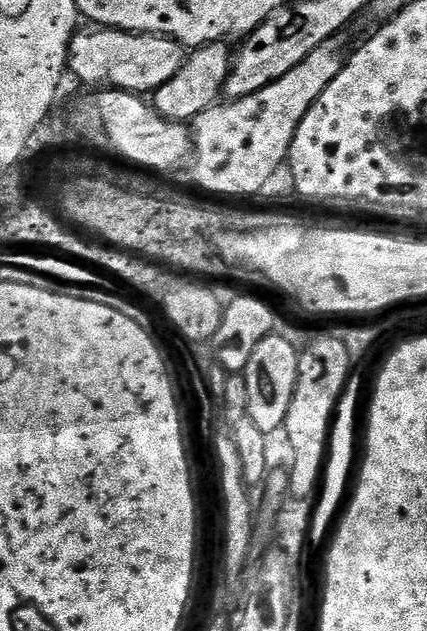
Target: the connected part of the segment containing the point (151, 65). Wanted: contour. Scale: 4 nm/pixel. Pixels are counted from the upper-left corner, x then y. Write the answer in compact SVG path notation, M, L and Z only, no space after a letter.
M92 28L89 34L77 32L68 46L67 69L88 88L129 90L141 96L155 92L182 68L185 47L162 34L128 34L124 30Z

